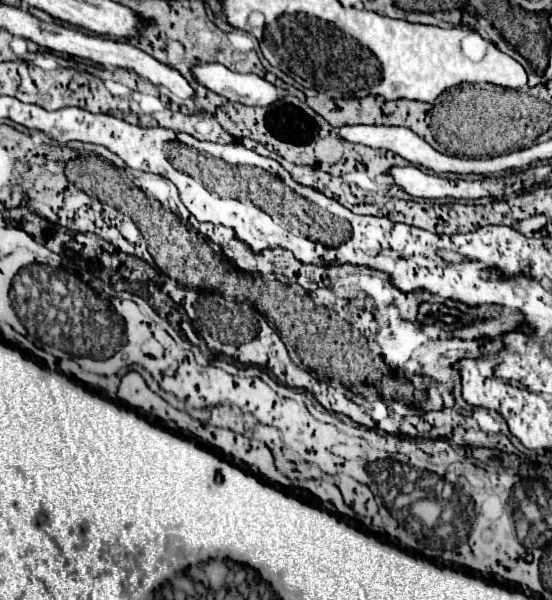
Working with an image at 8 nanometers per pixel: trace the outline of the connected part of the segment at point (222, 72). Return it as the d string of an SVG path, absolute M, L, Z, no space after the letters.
M204 63L192 69L194 77L208 89L242 105L268 107L286 97L286 91L264 81L258 75L234 73L220 63Z

